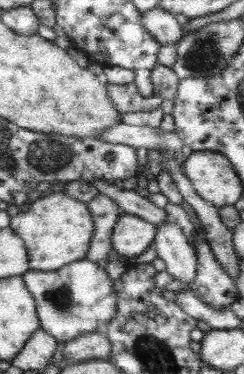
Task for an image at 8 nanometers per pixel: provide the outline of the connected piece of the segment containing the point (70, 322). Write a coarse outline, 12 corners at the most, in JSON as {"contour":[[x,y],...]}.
{"contour":[[78,260],[24,276],[57,341],[117,314],[106,269]]}

